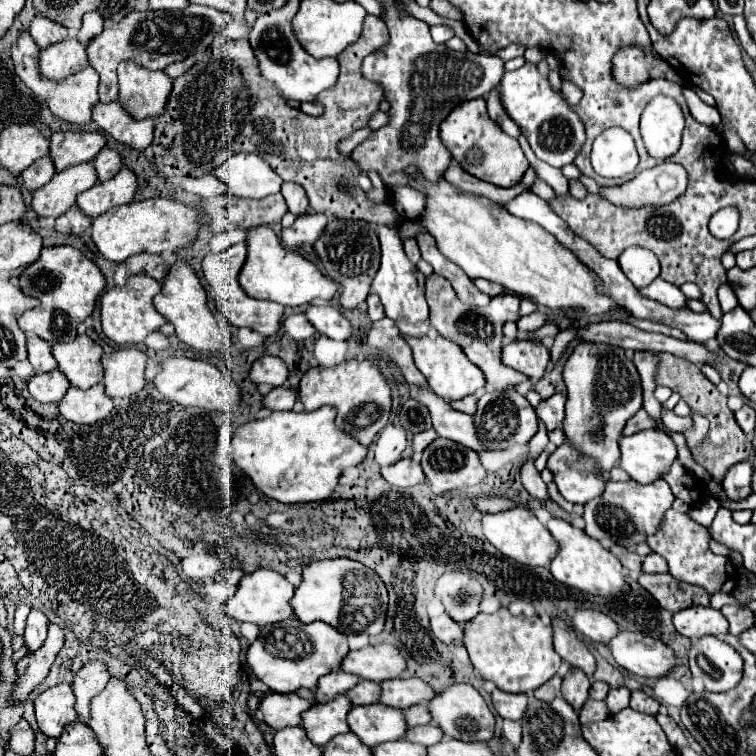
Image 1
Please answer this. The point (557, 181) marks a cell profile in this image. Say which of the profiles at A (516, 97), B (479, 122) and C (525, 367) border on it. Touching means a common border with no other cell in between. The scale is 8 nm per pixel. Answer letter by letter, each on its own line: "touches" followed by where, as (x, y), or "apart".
A: touches (544, 161)
B: touches (527, 159)
C: apart

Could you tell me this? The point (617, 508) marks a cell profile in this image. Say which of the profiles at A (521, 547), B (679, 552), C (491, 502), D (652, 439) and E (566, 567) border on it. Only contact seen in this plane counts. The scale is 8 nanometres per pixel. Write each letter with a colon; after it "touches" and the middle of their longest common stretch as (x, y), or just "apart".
A: apart
B: touches (659, 527)
C: apart
D: touches (645, 483)
E: touches (594, 538)

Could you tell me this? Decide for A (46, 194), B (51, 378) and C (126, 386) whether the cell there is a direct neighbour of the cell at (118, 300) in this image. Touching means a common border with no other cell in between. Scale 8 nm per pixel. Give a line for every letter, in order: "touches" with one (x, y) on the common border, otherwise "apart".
A: apart
B: apart
C: touches (129, 345)

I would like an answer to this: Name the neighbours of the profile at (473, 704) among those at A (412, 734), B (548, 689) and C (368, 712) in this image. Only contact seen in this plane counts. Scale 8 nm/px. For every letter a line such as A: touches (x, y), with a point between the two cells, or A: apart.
A: touches (440, 728)
B: apart
C: apart

